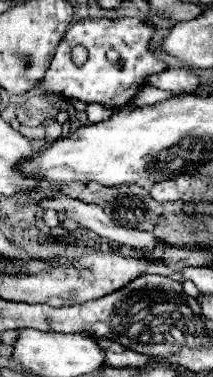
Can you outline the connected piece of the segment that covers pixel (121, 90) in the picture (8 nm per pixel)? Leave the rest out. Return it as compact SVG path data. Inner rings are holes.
M85 18L75 22L61 40L51 68L45 74L45 80L39 82L39 88L45 92L55 92L63 98L77 98L83 102L97 102L105 108L123 108L133 102L139 88L145 84L145 80L153 74L159 74L167 70L167 64L151 54L151 38L153 38L155 26L147 20L139 18L119 18L119 20L107 20L107 18ZM73 46L85 46L89 50L89 60L83 66L75 66L71 62L71 48ZM115 50L119 54L117 62L111 62L107 58L107 52Z

